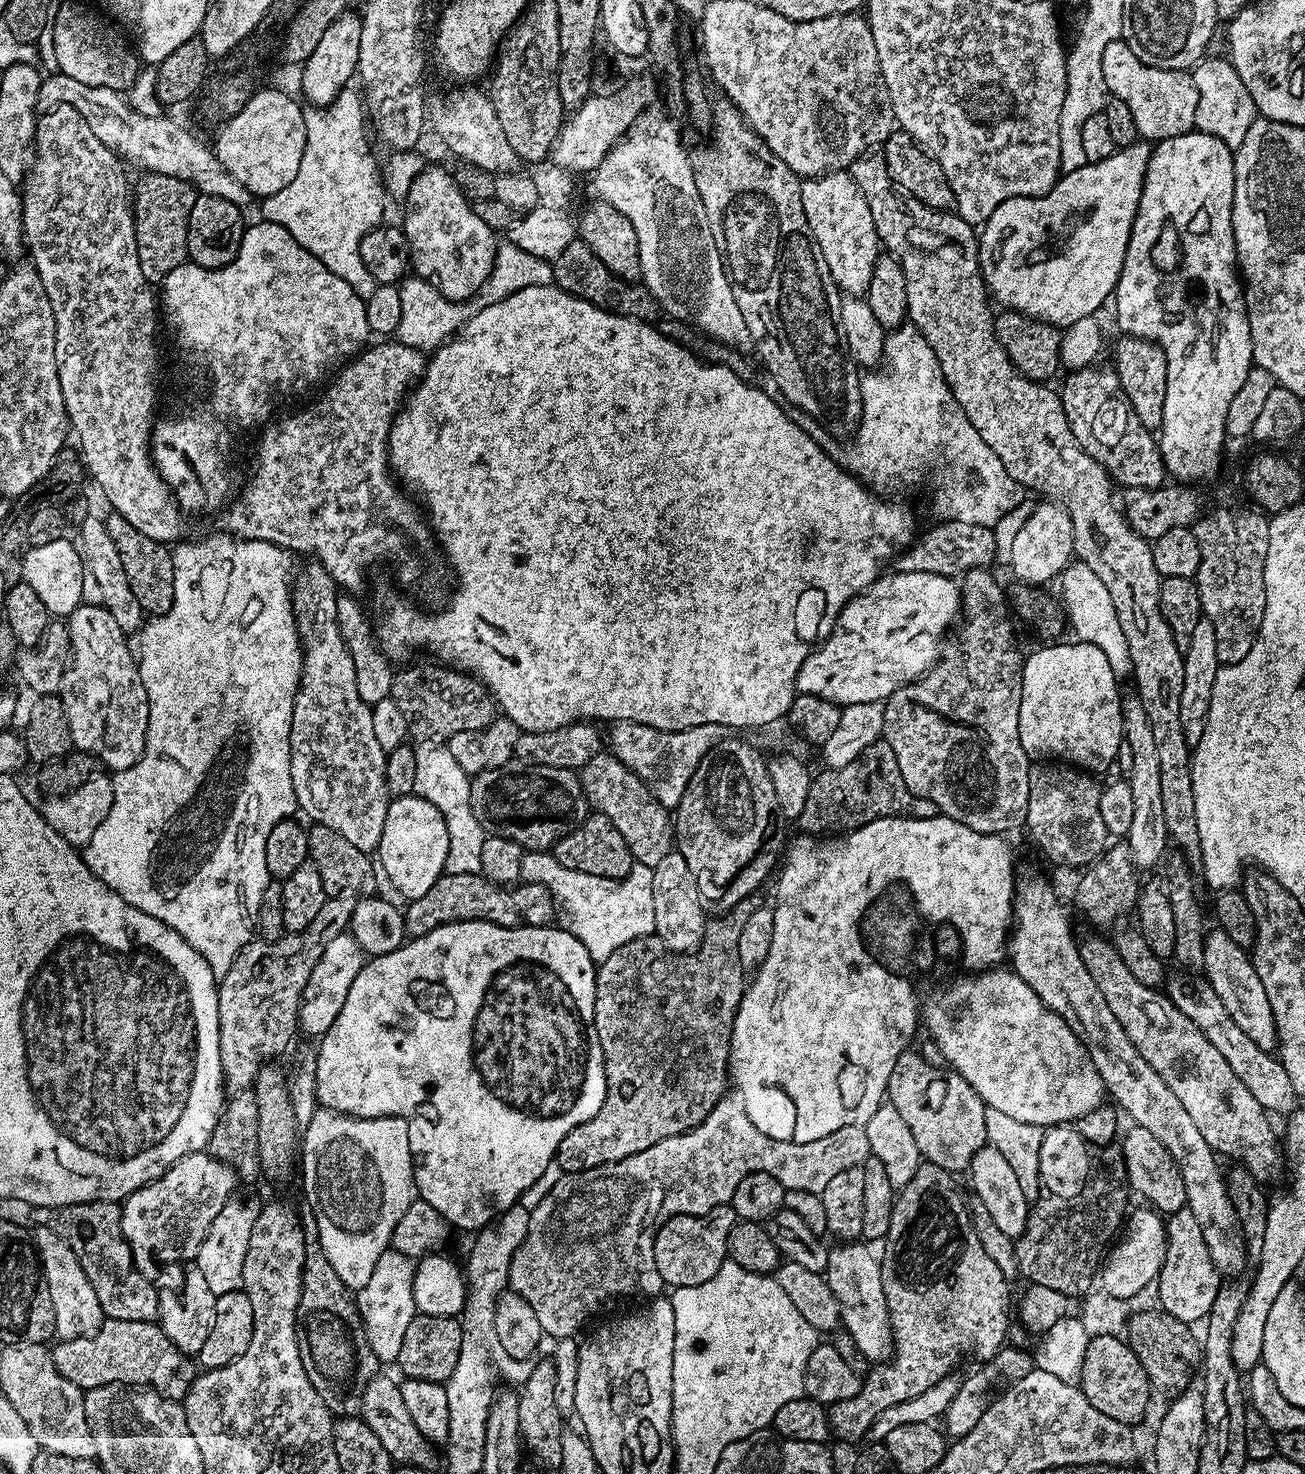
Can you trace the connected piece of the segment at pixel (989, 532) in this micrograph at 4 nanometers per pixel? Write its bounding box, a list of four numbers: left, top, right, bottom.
[894,520,996,578]

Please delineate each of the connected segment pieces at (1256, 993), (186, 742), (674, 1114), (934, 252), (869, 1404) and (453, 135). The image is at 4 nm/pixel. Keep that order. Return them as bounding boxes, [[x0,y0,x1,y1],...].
[[1204,930,1278,1053],[82,538,304,977],[555,899,753,1173],[850,154,1200,865],[827,1162,1009,1445],[428,86,517,174]]

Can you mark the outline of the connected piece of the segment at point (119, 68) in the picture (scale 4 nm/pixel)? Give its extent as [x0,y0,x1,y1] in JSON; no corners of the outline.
[50,4,142,92]

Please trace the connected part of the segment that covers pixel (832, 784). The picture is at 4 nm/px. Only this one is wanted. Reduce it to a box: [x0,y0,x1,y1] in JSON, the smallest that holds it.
[798,741,938,838]

